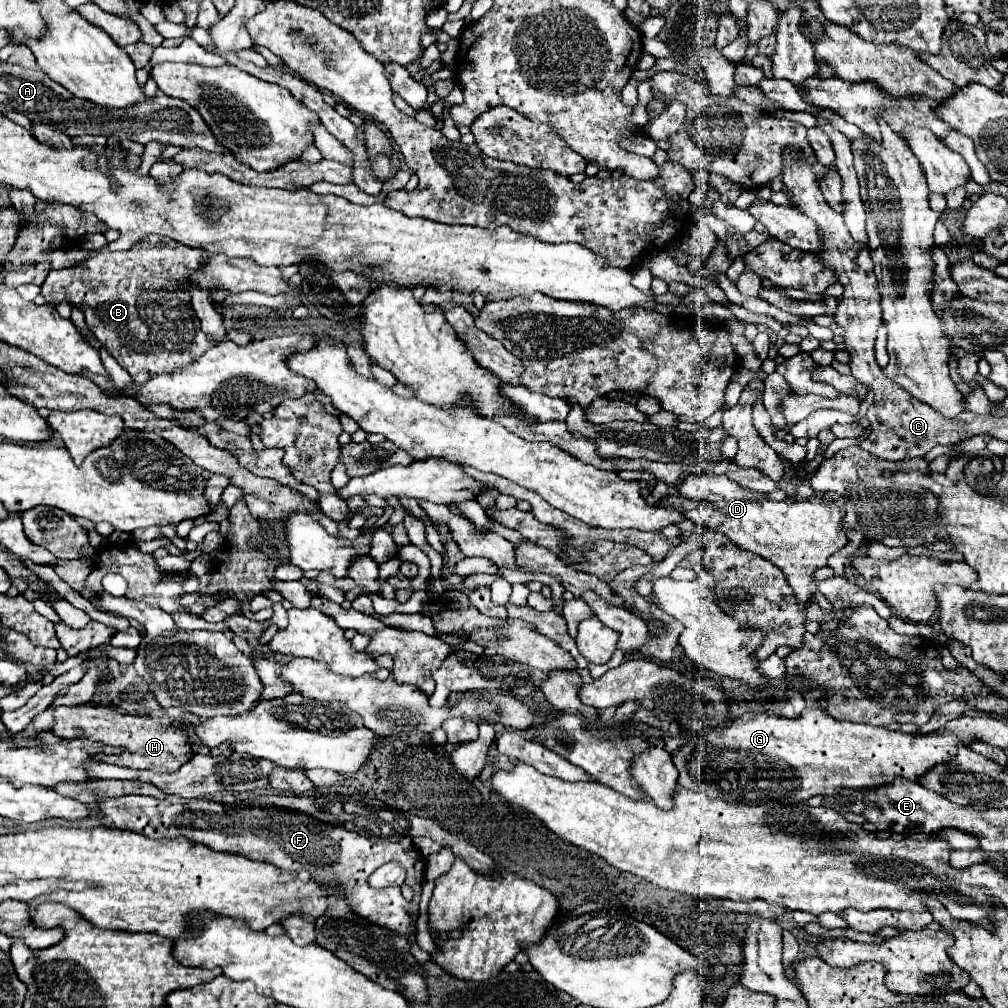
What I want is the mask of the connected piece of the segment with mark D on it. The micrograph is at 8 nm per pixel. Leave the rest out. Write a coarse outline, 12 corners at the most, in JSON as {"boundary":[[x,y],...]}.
{"boundary":[[683,473],[695,525],[775,563],[801,603],[847,543],[835,501]]}

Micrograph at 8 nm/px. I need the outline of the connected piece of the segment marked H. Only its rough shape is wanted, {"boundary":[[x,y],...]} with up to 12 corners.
{"boundary":[[107,705],[49,707],[51,733],[123,749],[123,767],[177,771],[191,745],[169,717]]}

